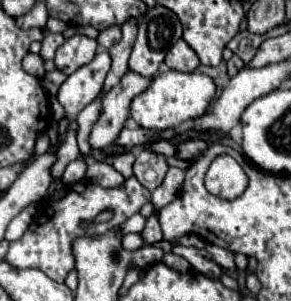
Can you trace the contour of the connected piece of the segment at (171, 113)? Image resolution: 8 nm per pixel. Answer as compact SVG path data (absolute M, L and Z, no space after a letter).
M168 70L162 74L156 74L152 78L150 88L146 88L146 92L138 94L132 104L130 104L130 116L138 122L138 126L142 128L150 128L150 130L164 130L164 128L174 128L186 120L198 118L202 116L212 98L216 94L216 84L212 82L210 76L206 74L184 74L184 72L176 72L176 70Z

